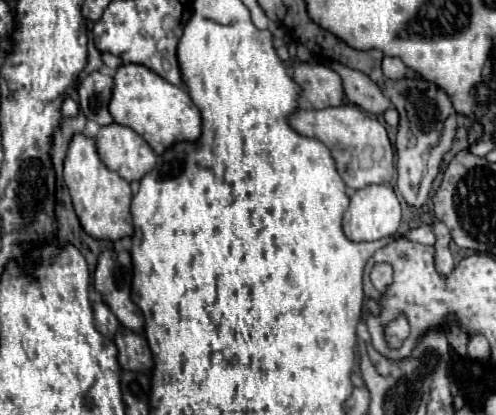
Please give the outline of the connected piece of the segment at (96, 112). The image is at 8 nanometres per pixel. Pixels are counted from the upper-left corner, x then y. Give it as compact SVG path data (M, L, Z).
M89 73L81 83L79 83L79 103L87 119L99 123L99 125L109 125L113 123L113 117L109 113L109 101L113 95L113 75L105 73Z

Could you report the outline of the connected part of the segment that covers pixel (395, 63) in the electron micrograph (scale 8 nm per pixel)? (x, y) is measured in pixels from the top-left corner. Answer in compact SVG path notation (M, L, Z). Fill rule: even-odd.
M385 57L383 59L383 75L389 77L389 79L403 79L405 77L405 63L401 59L395 59L395 57Z

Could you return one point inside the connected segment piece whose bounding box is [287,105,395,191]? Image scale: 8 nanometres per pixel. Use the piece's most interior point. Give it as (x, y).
(353, 137)

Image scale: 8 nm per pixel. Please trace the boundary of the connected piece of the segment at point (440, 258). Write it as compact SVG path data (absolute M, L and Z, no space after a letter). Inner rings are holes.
M439 219L431 221L433 233L435 233L435 267L439 271L439 275L449 275L453 271L453 257L449 251L449 243L451 243L451 235L449 229L445 227L445 223L441 223Z

